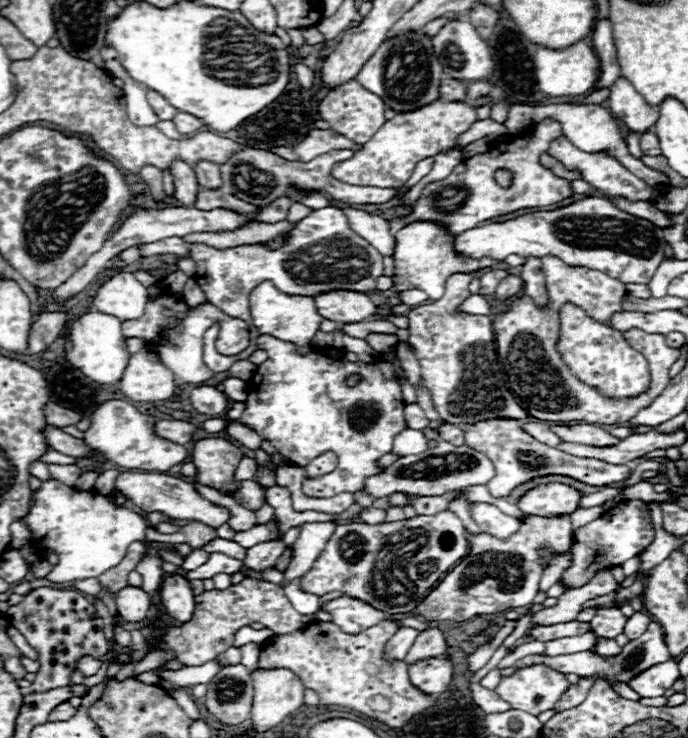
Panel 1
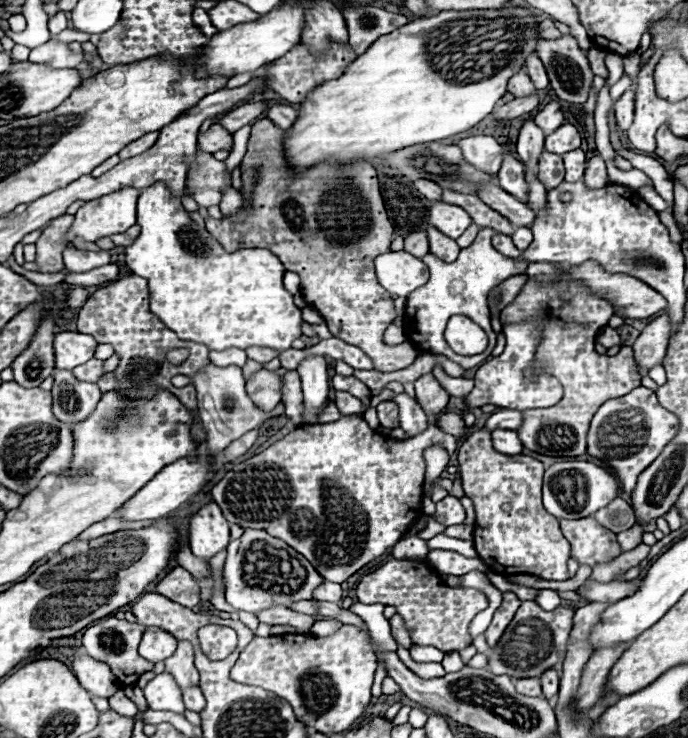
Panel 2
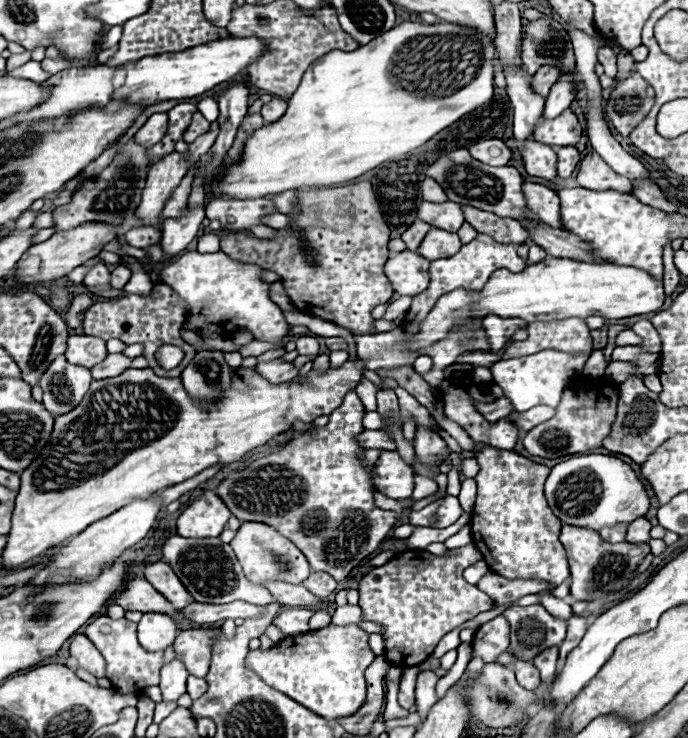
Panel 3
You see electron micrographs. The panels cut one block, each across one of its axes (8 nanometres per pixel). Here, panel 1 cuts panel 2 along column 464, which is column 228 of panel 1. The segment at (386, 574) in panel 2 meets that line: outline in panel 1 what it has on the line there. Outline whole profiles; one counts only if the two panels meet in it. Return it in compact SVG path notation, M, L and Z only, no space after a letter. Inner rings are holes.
M242 580L226 590L210 590L196 596L194 618L180 626L166 626L160 634L150 638L150 650L172 650L176 660L184 666L200 666L214 660L232 646L232 636L238 628L262 622L274 634L288 634L302 627L302 615L290 606L284 590L278 584L264 580Z

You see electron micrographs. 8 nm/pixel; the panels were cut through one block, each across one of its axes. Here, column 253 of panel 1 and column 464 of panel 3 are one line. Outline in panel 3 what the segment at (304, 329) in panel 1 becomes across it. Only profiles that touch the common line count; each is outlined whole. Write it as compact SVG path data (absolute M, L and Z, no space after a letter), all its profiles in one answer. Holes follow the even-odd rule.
M546 258L538 264L526 266L522 272L498 270L490 276L484 290L470 294L466 290L452 290L444 294L434 310L422 322L422 330L410 340L410 348L426 348L448 336L452 326L470 324L478 316L498 314L502 318L534 320L562 320L562 318L588 318L604 316L610 320L660 312L666 294L662 282L650 278L646 270L634 266L614 266L608 262L578 262L568 258Z

